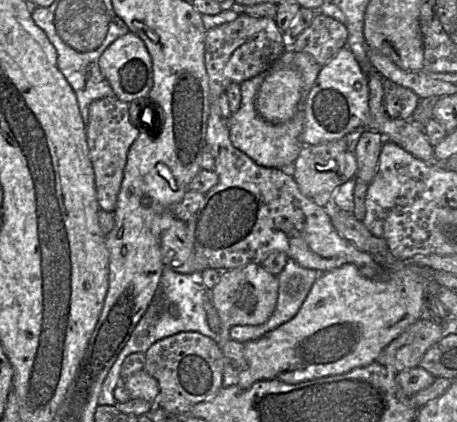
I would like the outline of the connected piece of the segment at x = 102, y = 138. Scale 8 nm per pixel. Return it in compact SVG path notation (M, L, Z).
M105 97L93 101L88 108L86 126L87 146L92 163L97 201L101 210L113 212L121 188L128 151L137 138L139 129L129 119L129 103Z

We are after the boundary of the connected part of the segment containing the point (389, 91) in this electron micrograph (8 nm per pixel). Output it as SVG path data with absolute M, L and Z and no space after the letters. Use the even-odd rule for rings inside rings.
M383 79L384 106L388 117L409 120L420 98L410 89Z

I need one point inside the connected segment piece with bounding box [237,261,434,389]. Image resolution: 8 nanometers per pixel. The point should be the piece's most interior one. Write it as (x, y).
(346, 320)

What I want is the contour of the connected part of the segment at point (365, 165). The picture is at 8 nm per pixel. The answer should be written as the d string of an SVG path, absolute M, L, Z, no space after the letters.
M366 129L354 151L357 161L356 179L369 184L376 173L384 137L376 130Z

